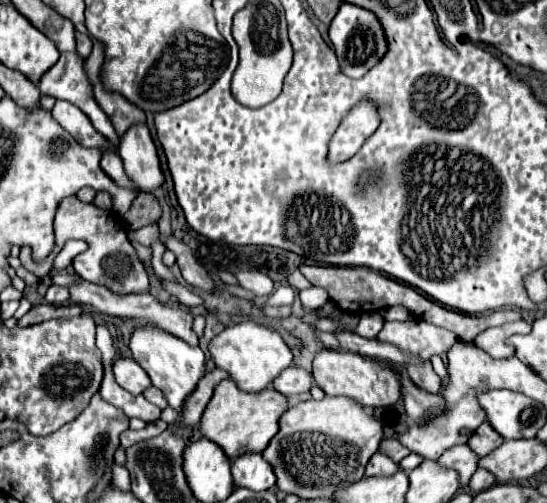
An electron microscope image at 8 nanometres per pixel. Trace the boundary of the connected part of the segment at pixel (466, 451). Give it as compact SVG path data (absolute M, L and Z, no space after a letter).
M459 445L453 449L447 449L439 459L439 465L443 465L445 469L455 469L459 473L459 481L461 487L465 487L471 479L471 475L477 471L477 461L479 457L467 447L467 445Z

